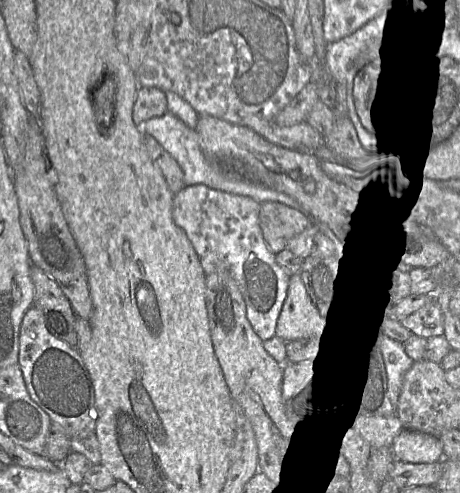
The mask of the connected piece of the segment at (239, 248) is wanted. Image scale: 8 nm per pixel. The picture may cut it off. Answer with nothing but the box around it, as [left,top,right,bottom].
[172,185,290,341]

